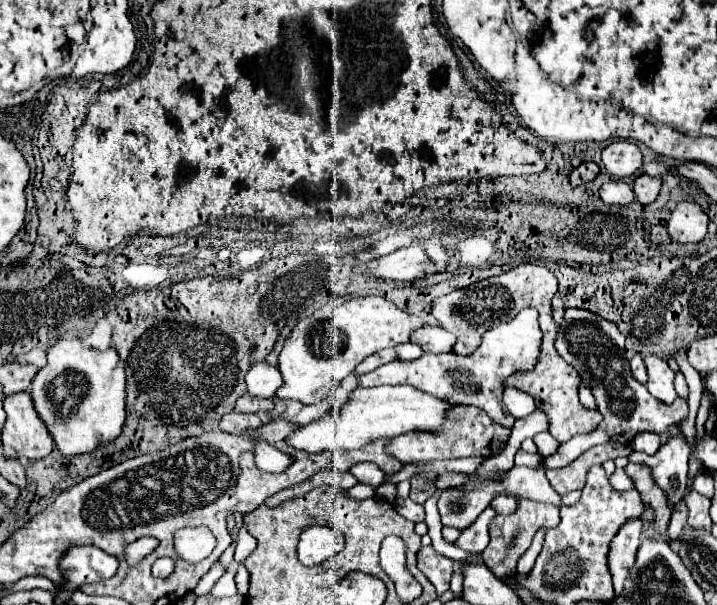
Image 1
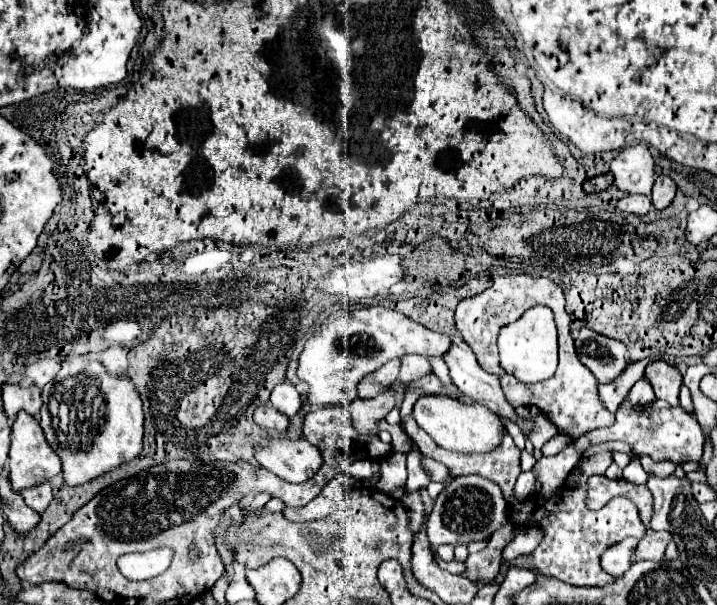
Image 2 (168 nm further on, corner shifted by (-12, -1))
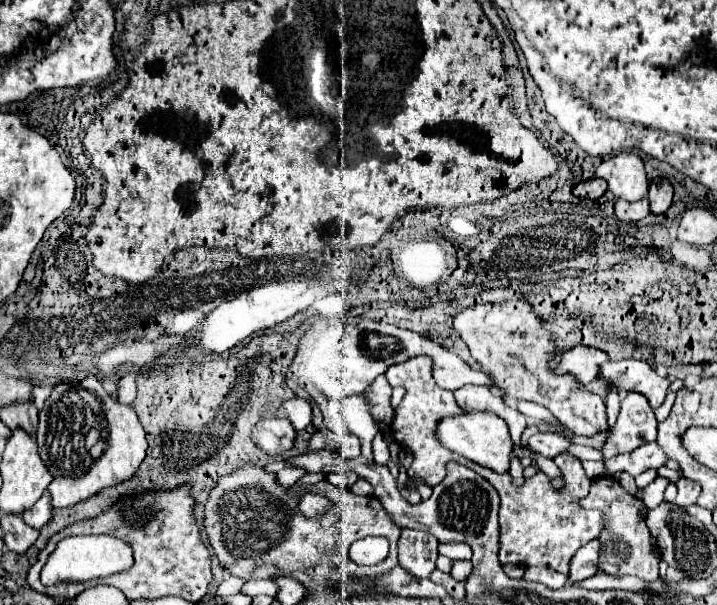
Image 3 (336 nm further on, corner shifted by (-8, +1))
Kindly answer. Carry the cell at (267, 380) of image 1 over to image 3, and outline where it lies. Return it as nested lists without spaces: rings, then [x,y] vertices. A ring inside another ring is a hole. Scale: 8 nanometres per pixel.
[[[304,397],[286,399],[284,403],[280,403],[278,411],[280,411],[280,415],[284,415],[284,417],[292,423],[292,427],[294,427],[296,431],[306,429],[306,425],[308,425],[310,419],[312,419],[310,403],[308,403]]]

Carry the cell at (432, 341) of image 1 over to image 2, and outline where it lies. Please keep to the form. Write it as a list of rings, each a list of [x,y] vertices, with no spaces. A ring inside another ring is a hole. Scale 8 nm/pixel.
[[[452,345],[452,351],[444,357],[448,369],[450,369],[450,377],[454,381],[454,385],[470,399],[474,399],[476,403],[488,407],[490,411],[494,411],[498,417],[508,417],[512,423],[516,423],[524,435],[528,435],[534,429],[534,419],[532,417],[520,417],[514,407],[506,401],[502,389],[500,389],[500,381],[486,373],[478,363],[476,357],[470,349],[462,349],[458,345]]]

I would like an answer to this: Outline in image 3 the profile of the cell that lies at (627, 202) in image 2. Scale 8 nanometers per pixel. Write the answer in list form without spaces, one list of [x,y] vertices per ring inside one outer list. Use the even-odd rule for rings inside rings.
[[[640,199],[640,201],[616,201],[614,205],[614,215],[620,219],[620,221],[630,221],[630,223],[636,223],[640,219],[644,219],[646,215],[650,213],[650,207],[648,207],[648,199]]]

